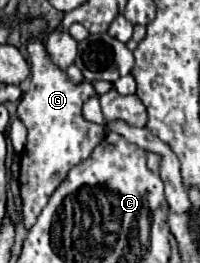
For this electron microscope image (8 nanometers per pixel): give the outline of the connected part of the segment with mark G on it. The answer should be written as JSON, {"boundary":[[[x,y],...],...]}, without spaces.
{"boundary":[[[32,41],[28,45],[30,55],[30,87],[22,95],[18,105],[18,117],[28,127],[28,141],[20,155],[20,193],[24,201],[24,227],[30,229],[36,223],[42,207],[50,195],[66,179],[68,171],[80,161],[88,159],[90,151],[104,139],[104,125],[90,123],[82,117],[82,105],[88,97],[96,95],[90,83],[74,85],[64,71],[58,71],[44,51],[44,45]]]}

